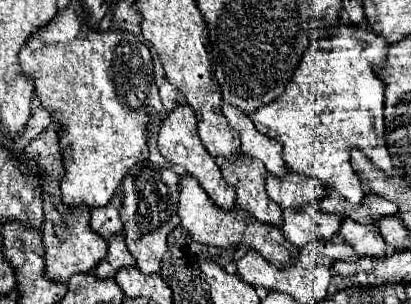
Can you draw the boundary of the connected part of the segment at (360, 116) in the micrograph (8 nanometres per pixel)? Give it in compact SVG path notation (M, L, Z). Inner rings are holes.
M317 19L311 20L311 36L309 48L295 68L291 80L285 86L285 92L269 102L269 106L261 106L253 114L253 124L259 132L273 136L283 144L283 160L285 164L303 176L313 176L321 180L321 184L329 192L339 192L351 204L359 204L363 200L363 190L357 174L351 168L351 146L359 146L385 174L393 176L391 156L385 146L385 120L383 120L383 92L385 82L375 74L373 64L381 64L385 60L385 38L379 38L369 28L359 28L349 24L347 20L337 20L335 24L321 24Z

